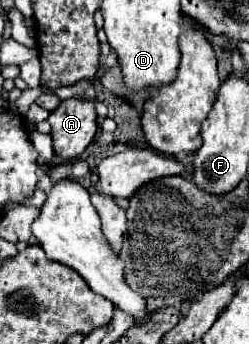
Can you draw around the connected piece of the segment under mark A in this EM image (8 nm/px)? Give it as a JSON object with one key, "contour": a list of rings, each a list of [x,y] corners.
{"contour":[[[71,97],[61,101],[47,121],[51,123],[53,151],[61,159],[79,157],[97,133],[97,113],[89,99]]]}

